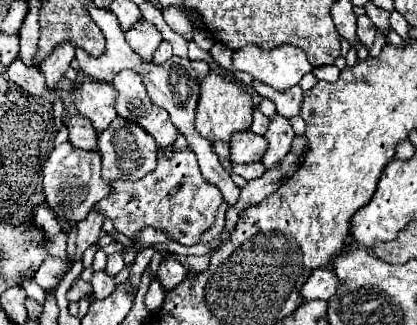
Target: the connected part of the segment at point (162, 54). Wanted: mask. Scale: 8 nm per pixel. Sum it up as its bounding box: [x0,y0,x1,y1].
[153,41,173,65]

